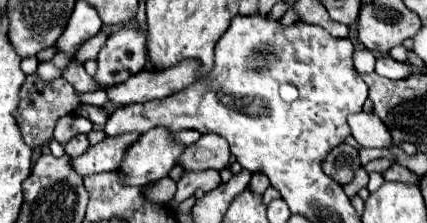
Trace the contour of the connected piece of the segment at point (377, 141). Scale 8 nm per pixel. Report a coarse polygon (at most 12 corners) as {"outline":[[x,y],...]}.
{"outline":[[373,112],[351,114],[347,122],[359,146],[393,144]]}

